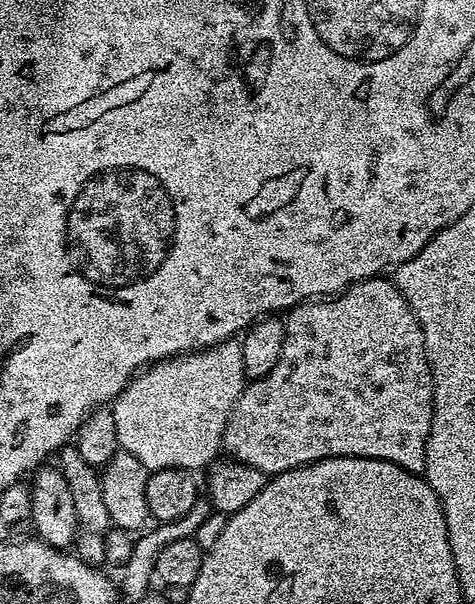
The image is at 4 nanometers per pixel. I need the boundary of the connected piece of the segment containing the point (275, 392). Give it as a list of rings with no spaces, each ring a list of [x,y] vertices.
[[[386,277],[366,279],[362,283],[353,283],[341,295],[327,298],[325,301],[303,301],[297,307],[290,308],[285,316],[286,340],[284,349],[280,349],[280,361],[276,361],[276,369],[268,373],[265,379],[252,379],[242,388],[240,397],[232,409],[230,419],[226,422],[226,432],[222,435],[222,445],[225,454],[237,463],[248,465],[252,469],[260,469],[268,477],[273,477],[315,463],[321,459],[332,457],[364,457],[392,461],[392,465],[400,465],[415,473],[426,470],[426,442],[432,429],[432,413],[434,412],[434,374],[430,371],[430,362],[426,360],[424,349],[424,333],[418,324],[418,318],[397,289]]]

